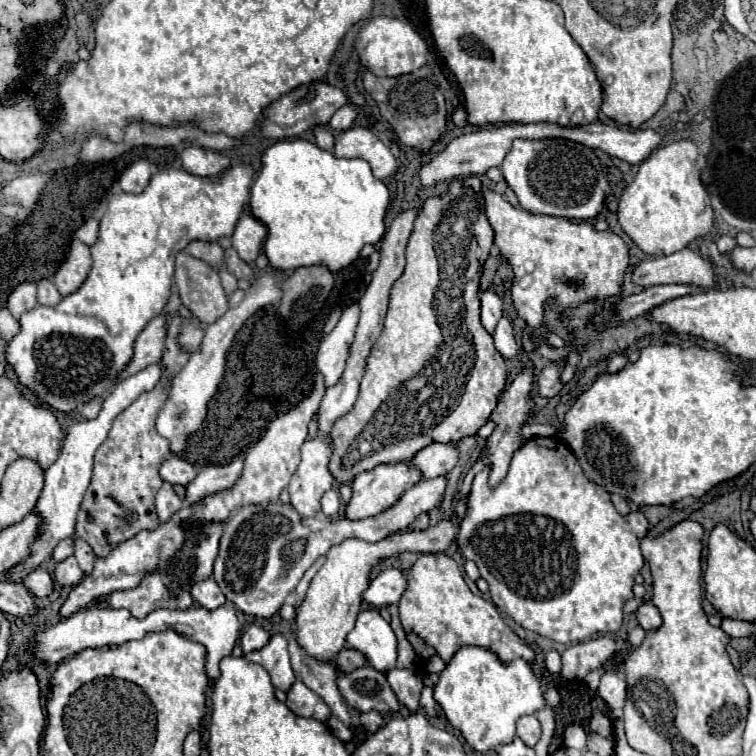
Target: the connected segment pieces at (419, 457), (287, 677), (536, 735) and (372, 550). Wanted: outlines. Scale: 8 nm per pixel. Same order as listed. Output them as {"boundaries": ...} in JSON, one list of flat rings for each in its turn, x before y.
{"boundaries":[[[431,444,423,450,419,450,411,458,411,466,419,468,421,480,431,480,435,476,447,474,457,462,457,448,453,444]],[[275,634,267,646,263,646,261,650,255,650,255,652,249,652,243,656,247,662,255,662,255,664,261,664,269,676,271,676,271,682,277,690,283,690,287,692,293,682,297,680,295,678,295,672,289,664,289,654,287,654,287,640,285,636,281,634]],[[531,714,531,716,523,716,517,720,517,736,527,744,527,746,535,746,541,738,541,724,539,720]],[[453,514,449,520,439,520,437,524,419,532,411,528,407,528,407,532,391,532,391,536,387,536,387,540,379,540,379,544,367,544,365,540,351,538,343,540,343,544,335,544,335,548,329,548,325,564,313,576,307,594,297,610,297,642,301,648,319,660,333,660,345,646,345,636,351,632,357,614,361,612,363,592,371,580,371,568,375,564,383,564,387,558,399,556,401,552,445,552,455,542,457,530,457,516]]]}

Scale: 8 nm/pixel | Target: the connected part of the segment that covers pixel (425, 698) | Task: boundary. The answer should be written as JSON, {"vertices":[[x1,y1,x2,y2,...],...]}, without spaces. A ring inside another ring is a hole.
{"vertices":[[423,686,419,702,421,702,421,708,423,708,429,716,437,716,437,710,435,710,435,700,433,700,433,688]]}

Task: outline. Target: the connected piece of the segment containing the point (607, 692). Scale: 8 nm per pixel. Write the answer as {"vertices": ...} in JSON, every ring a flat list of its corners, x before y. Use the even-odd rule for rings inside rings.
{"vertices":[[605,672,601,676,601,684,597,688,597,696,607,702,609,708,623,708,625,702,625,680,621,680,613,672]]}

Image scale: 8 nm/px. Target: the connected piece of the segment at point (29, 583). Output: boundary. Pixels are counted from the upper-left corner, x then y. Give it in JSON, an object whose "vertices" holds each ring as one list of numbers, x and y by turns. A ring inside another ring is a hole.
{"vertices":[[37,568,33,574,25,576,23,586,25,586,27,590,31,590,37,598,47,598,47,596,53,592,55,580,53,580,53,576,51,576,47,570]]}

